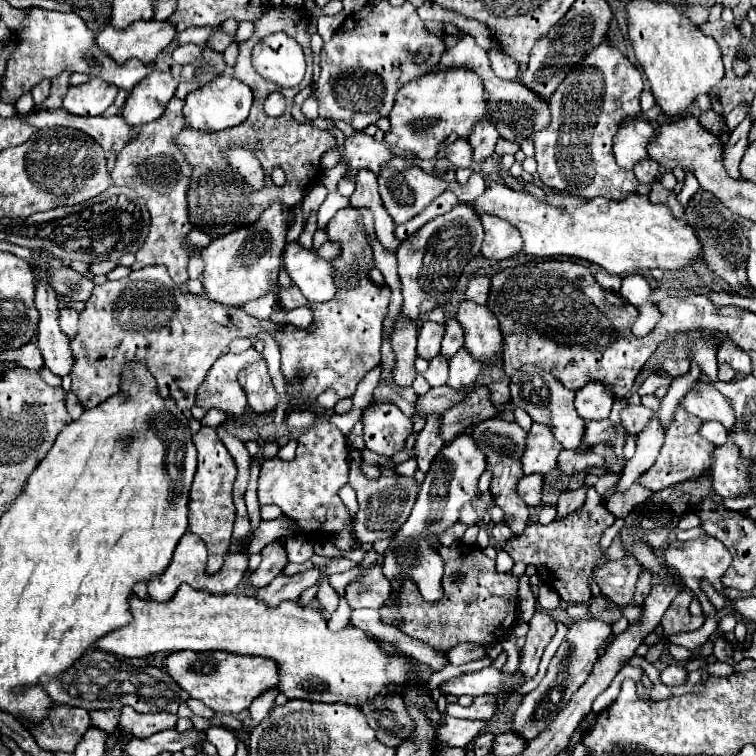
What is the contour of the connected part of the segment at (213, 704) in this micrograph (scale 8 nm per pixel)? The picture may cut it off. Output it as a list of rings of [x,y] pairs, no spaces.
[[[172,653],[162,661],[164,671],[192,697],[216,713],[242,713],[266,689],[278,685],[278,665],[266,657],[248,657],[234,653]]]

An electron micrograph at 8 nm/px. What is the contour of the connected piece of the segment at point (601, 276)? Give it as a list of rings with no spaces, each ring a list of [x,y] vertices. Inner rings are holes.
[[[598,271],[598,273],[594,275],[594,279],[596,279],[596,283],[598,283],[602,289],[608,289],[608,291],[614,291],[614,293],[620,289],[620,277],[610,275],[610,273],[606,273],[606,271]]]

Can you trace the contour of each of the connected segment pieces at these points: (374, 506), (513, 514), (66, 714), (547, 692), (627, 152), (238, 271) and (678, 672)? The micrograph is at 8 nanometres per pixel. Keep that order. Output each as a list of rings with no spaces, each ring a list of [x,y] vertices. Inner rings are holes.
[[[356,449],[350,451],[350,485],[354,487],[354,491],[358,495],[358,503],[360,503],[360,509],[358,509],[354,523],[352,523],[354,535],[360,543],[374,543],[378,539],[388,537],[396,529],[400,529],[404,525],[404,521],[408,519],[410,509],[414,507],[414,501],[418,495],[418,487],[412,477],[368,479],[362,473],[362,455]],[[382,533],[388,533],[388,535],[382,535]]]
[[[488,419],[488,421],[478,423],[472,429],[472,435],[474,435],[476,443],[480,445],[480,449],[486,453],[486,461],[490,461],[488,469],[494,473],[494,479],[492,479],[492,485],[490,485],[494,503],[504,511],[504,521],[508,523],[512,533],[520,535],[526,529],[528,521],[530,521],[530,511],[528,511],[526,503],[516,493],[516,483],[524,475],[520,457],[524,453],[526,431],[518,423],[514,423],[512,419]]]
[[[54,705],[48,709],[44,721],[28,721],[16,715],[16,719],[32,733],[40,749],[72,753],[82,735],[90,729],[90,715],[86,709]]]
[[[576,621],[568,627],[568,635],[562,641],[560,649],[556,651],[556,655],[552,657],[542,683],[534,691],[524,695],[524,699],[520,701],[520,705],[512,717],[512,727],[514,727],[512,731],[516,735],[530,741],[544,731],[544,725],[548,725],[548,721],[552,721],[552,717],[556,717],[556,713],[560,713],[560,709],[570,701],[572,693],[578,691],[578,687],[588,679],[592,665],[598,659],[596,649],[608,635],[610,635],[610,627],[602,625],[602,621],[600,623],[596,621],[596,625],[594,623],[586,625],[584,621],[580,621],[580,623]],[[556,669],[560,671],[560,675],[556,675]]]
[[[624,117],[620,129],[616,131],[616,141],[614,141],[616,163],[620,167],[632,169],[636,161],[648,157],[646,143],[652,133],[654,129],[650,121],[646,121],[644,117]]]
[[[274,201],[260,215],[256,223],[238,227],[202,249],[202,257],[204,257],[202,283],[208,299],[222,303],[226,307],[238,307],[244,301],[258,299],[268,293],[268,289],[278,277],[278,269],[282,263],[288,217],[290,217],[290,209],[284,209],[280,201]]]
[[[668,665],[664,671],[660,671],[660,681],[664,685],[680,685],[686,681],[686,669],[678,665]]]

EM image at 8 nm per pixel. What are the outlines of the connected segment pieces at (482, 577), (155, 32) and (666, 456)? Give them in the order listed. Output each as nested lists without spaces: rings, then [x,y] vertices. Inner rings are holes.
[[[440,545],[440,549],[436,549],[440,553],[440,557],[444,559],[444,597],[440,601],[424,601],[420,597],[420,591],[416,589],[416,585],[412,585],[412,581],[404,581],[404,587],[400,591],[400,613],[402,613],[402,625],[400,629],[412,637],[412,639],[420,639],[426,641],[428,645],[448,651],[450,647],[454,647],[456,643],[468,641],[468,643],[478,643],[478,645],[494,645],[500,643],[510,629],[514,627],[514,619],[518,613],[518,581],[512,573],[498,573],[494,567],[494,561],[488,559],[480,547],[476,545],[452,545],[452,547],[444,547]],[[460,569],[464,573],[462,581],[452,581],[452,573]]]
[[[136,21],[124,31],[106,27],[98,33],[96,43],[116,61],[124,63],[128,59],[140,59],[144,65],[152,63],[160,51],[164,51],[176,37],[176,25],[170,21]]]
[[[678,407],[676,413],[674,413],[674,419],[670,423],[670,427],[666,429],[666,439],[664,439],[660,457],[656,459],[656,463],[654,463],[654,467],[650,471],[646,471],[644,475],[640,475],[638,483],[642,487],[646,487],[646,489],[660,491],[664,487],[682,483],[686,479],[698,477],[704,471],[708,471],[710,469],[710,453],[712,453],[714,445],[710,441],[704,441],[704,437],[700,437],[700,433],[698,433],[700,425],[702,425],[702,421],[698,417],[686,413],[682,407]]]

